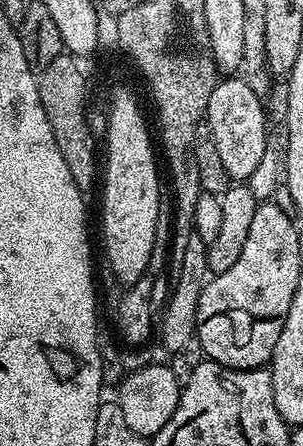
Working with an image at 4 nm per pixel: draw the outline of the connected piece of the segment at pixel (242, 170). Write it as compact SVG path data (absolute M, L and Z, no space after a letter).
M228 76L221 79L210 94L205 123L207 133L218 148L218 157L226 167L229 179L248 180L248 177L264 162L264 153L268 150L268 126L262 106L261 95L240 76Z

